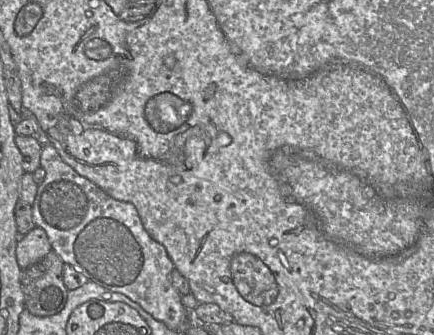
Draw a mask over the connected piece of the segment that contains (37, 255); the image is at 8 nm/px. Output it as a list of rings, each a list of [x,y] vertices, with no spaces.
[[[36,226],[27,234],[19,236],[16,247],[18,265],[25,269],[42,260],[51,250],[46,232]]]

